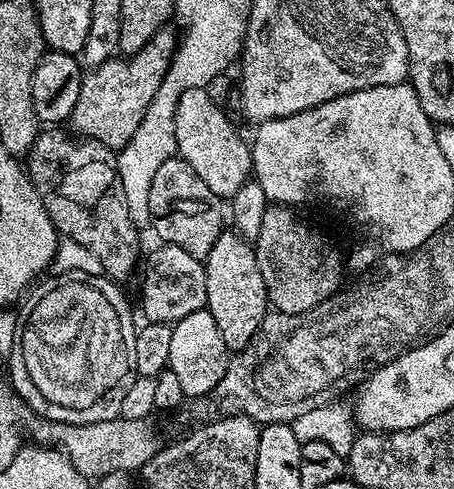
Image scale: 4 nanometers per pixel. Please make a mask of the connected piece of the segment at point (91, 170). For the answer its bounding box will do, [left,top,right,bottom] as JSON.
[26,129,142,283]

